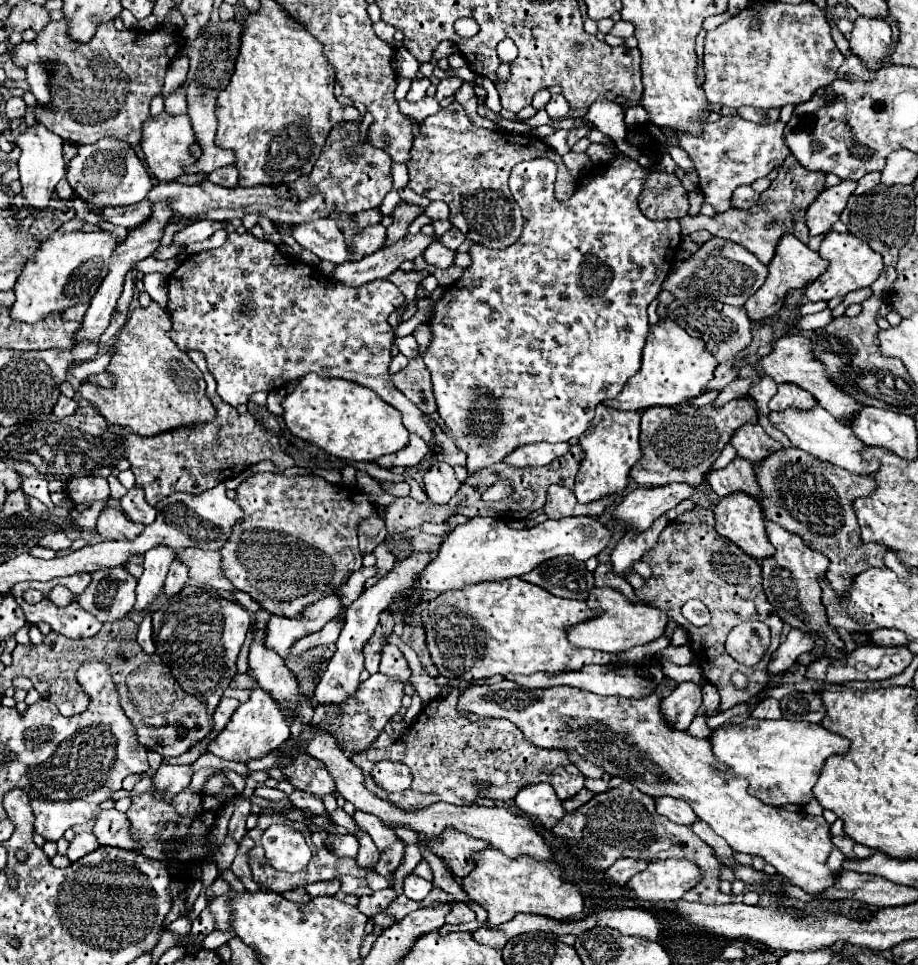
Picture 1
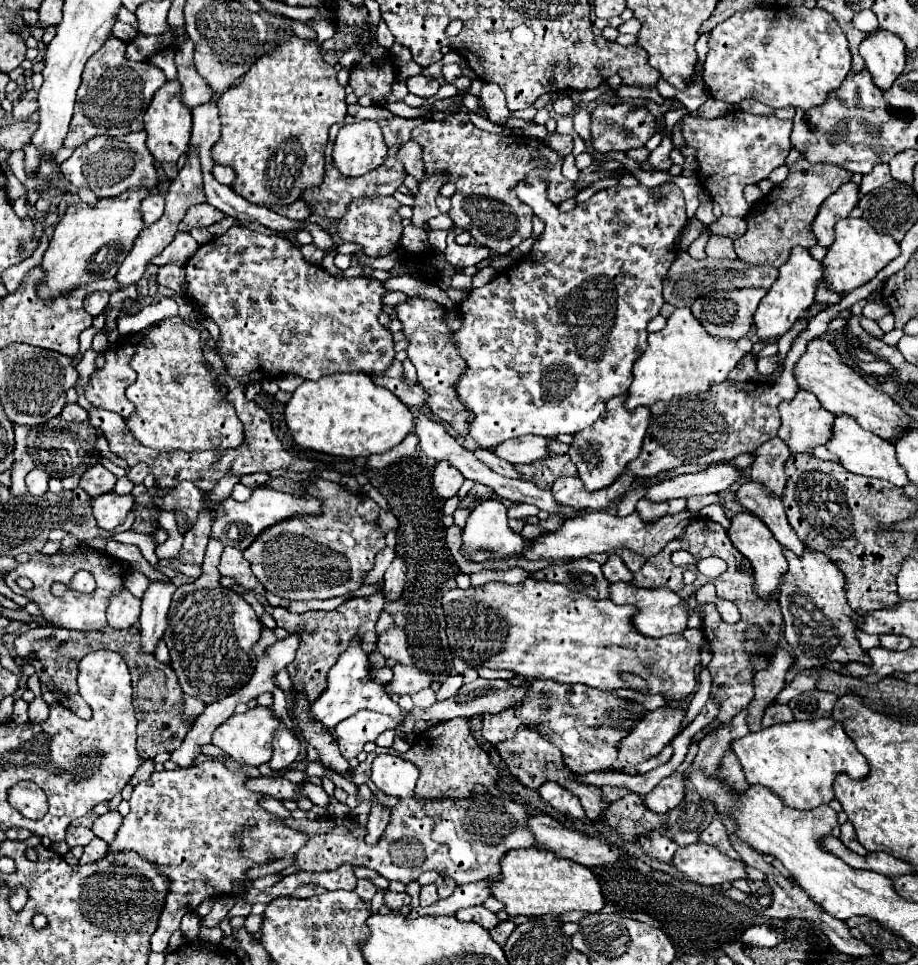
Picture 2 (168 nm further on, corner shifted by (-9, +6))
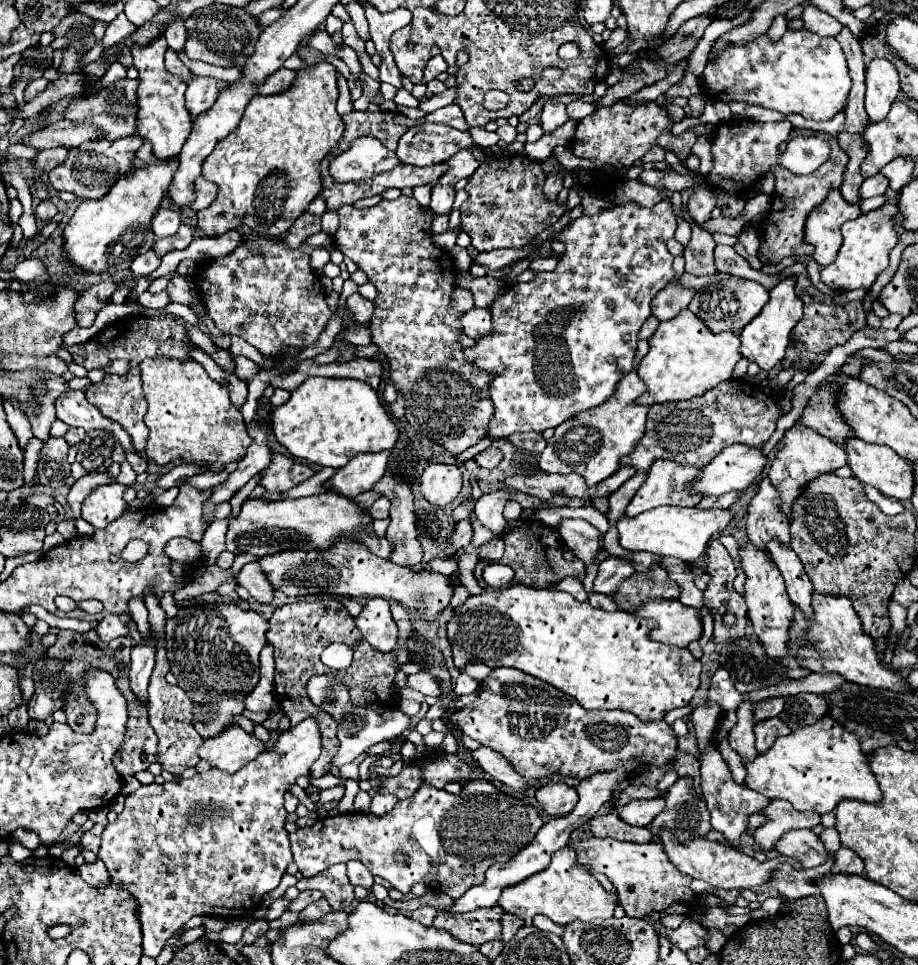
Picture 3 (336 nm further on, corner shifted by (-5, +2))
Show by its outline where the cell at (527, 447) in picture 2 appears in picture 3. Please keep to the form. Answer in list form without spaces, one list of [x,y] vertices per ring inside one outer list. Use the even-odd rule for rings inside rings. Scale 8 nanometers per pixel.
[[[489,447],[489,449],[485,449],[483,453],[479,453],[479,455],[475,455],[473,457],[475,459],[475,463],[479,465],[479,467],[497,467],[499,465],[499,461],[501,461],[501,451],[497,449],[497,447]]]

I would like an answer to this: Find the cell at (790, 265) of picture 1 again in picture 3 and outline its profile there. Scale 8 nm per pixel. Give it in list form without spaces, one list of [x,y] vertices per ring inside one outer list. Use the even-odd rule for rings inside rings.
[[[787,277],[785,281],[781,281],[777,287],[771,289],[769,293],[769,301],[763,307],[763,311],[759,313],[759,317],[755,317],[743,331],[741,331],[741,355],[753,363],[757,363],[763,371],[771,371],[777,363],[783,361],[785,355],[785,347],[789,343],[789,335],[793,331],[793,327],[797,325],[797,321],[803,317],[803,301],[795,295],[795,279]]]

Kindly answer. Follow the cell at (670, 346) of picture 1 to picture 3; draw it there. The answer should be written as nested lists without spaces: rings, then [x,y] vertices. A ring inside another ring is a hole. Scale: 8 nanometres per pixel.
[[[689,309],[681,311],[677,317],[669,321],[659,323],[657,331],[649,339],[649,353],[637,369],[639,377],[645,381],[649,389],[645,395],[637,399],[637,403],[675,403],[705,395],[711,387],[731,379],[733,367],[741,359],[739,347],[741,341],[737,333],[711,333],[707,325]]]

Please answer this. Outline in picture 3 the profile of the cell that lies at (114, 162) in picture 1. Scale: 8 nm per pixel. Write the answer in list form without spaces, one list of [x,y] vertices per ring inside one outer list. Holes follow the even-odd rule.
[[[137,135],[119,139],[119,141],[87,141],[75,149],[69,149],[67,159],[49,171],[49,183],[55,191],[69,191],[81,199],[101,199],[111,185],[133,167],[135,151],[143,145],[143,139]]]

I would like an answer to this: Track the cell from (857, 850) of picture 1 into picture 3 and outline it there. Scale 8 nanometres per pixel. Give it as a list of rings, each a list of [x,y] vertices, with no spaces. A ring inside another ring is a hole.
[[[841,847],[835,855],[835,865],[831,869],[831,875],[863,875],[863,861],[847,847]]]

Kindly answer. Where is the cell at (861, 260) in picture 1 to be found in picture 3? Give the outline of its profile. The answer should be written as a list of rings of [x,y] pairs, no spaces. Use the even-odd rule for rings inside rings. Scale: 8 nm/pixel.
[[[883,205],[875,211],[863,213],[853,221],[847,221],[841,225],[841,233],[843,233],[843,245],[839,249],[839,255],[835,259],[835,263],[823,267],[821,271],[821,281],[831,287],[831,289],[843,289],[843,291],[851,291],[851,289],[869,289],[877,275],[887,269],[889,265],[889,251],[897,245],[897,229],[895,229],[895,215],[899,213],[897,205]]]

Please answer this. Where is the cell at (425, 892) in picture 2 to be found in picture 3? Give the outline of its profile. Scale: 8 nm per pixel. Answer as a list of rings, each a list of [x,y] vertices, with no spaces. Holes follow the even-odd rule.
[[[421,907],[421,909],[417,909],[417,911],[411,913],[411,919],[423,923],[423,927],[431,927],[435,915],[437,915],[437,911],[433,907]]]

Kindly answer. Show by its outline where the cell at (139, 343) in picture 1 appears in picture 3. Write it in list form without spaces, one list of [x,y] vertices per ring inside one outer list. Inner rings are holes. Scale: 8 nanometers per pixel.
[[[145,359],[141,363],[141,377],[143,377],[143,393],[149,403],[145,425],[149,427],[149,441],[145,447],[145,455],[153,459],[157,465],[173,463],[181,459],[185,463],[191,461],[215,461],[215,463],[233,463],[243,459],[247,447],[251,445],[251,437],[247,435],[243,415],[237,407],[229,401],[229,389],[211,381],[205,373],[203,365],[195,361],[177,361],[177,359]]]

